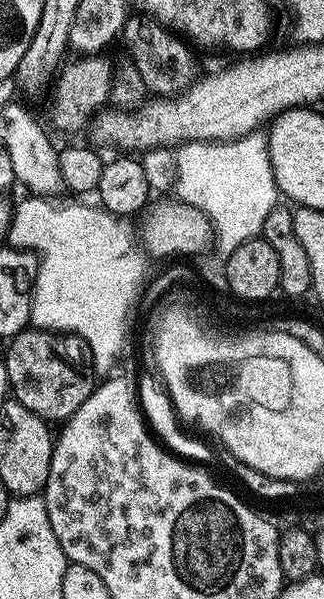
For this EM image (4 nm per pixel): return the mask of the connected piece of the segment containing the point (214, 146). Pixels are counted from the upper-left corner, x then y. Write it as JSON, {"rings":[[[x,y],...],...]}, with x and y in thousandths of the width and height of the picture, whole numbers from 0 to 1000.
{"rings":[[[765,222],[722,239],[577,239],[562,244],[546,326],[651,364],[673,414],[713,422],[744,406],[809,391],[818,359],[864,334],[824,257],[824,230]]]}

